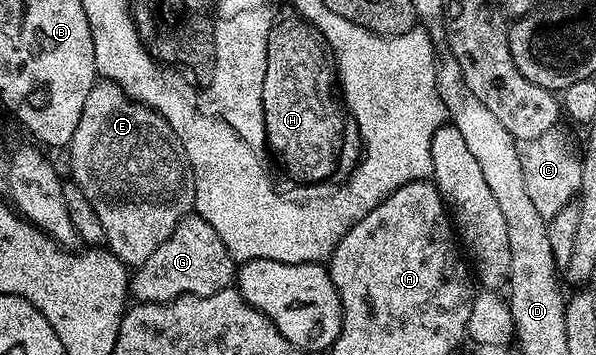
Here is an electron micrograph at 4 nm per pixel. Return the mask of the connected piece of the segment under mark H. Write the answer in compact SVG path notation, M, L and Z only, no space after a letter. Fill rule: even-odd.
M300 16L278 17L270 29L267 40L267 68L263 76L261 107L265 122L264 141L273 149L277 162L297 182L321 182L329 178L339 166L341 137L345 134L346 115L340 101L333 99L335 94L335 63L329 53L325 37L310 22Z

